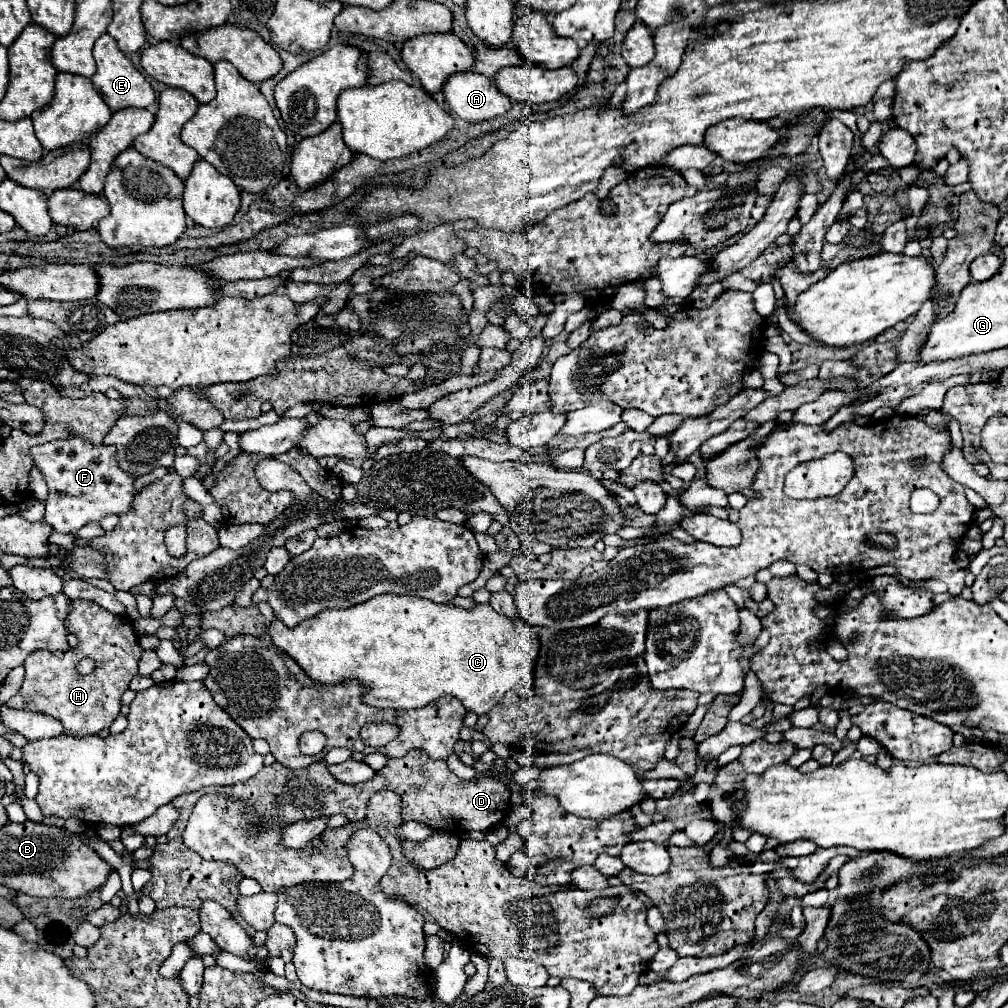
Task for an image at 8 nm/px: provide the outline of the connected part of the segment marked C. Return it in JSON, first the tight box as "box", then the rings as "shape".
{"box":[268,594,538,716],"shape":[[[380,594],[376,598],[370,598],[368,602],[362,602],[358,606],[352,606],[352,608],[344,608],[344,610],[324,610],[304,622],[300,622],[298,626],[294,628],[288,628],[282,620],[274,620],[270,626],[268,626],[268,636],[272,638],[272,642],[284,650],[288,656],[292,656],[296,660],[296,664],[314,680],[314,682],[320,682],[320,684],[342,684],[346,680],[356,680],[360,682],[366,692],[362,696],[362,700],[368,704],[368,706],[374,706],[374,708],[420,708],[420,706],[426,706],[434,700],[438,700],[440,696],[454,696],[458,698],[466,710],[472,710],[476,712],[478,716],[480,714],[488,714],[490,708],[494,704],[498,704],[502,700],[502,696],[512,690],[516,692],[518,696],[522,698],[532,698],[534,696],[534,664],[536,664],[536,658],[538,658],[538,636],[534,632],[534,628],[530,624],[524,624],[524,620],[516,618],[516,620],[510,620],[498,612],[492,610],[490,604],[476,604],[476,608],[472,610],[464,610],[464,608],[458,608],[458,606],[452,606],[452,604],[434,604],[434,602],[428,602],[424,598],[416,598],[416,596],[400,596],[400,594]]]}

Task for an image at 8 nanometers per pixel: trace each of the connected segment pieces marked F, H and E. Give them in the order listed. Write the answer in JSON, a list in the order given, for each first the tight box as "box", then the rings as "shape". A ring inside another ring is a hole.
[{"box":[30,436,140,532],"shape":[[[72,436],[32,446],[30,456],[48,484],[44,522],[56,532],[76,532],[88,522],[100,522],[112,514],[120,516],[134,508],[134,484],[140,476],[124,472],[118,466],[116,448],[106,444],[88,444],[82,436]]]},{"box":[8,600,142,736],"shape":[[[72,600],[66,628],[78,638],[78,648],[70,648],[62,658],[48,650],[32,652],[24,662],[24,684],[20,692],[8,700],[8,706],[56,718],[64,724],[68,736],[94,736],[100,730],[110,728],[118,718],[120,696],[128,690],[130,680],[138,674],[142,648],[134,634],[132,622],[126,616],[116,616],[90,600]],[[84,656],[96,660],[96,668],[90,676],[80,676],[76,672],[76,664]]]},{"box":[92,34,156,112],"shape":[[[102,34],[96,44],[94,44],[94,60],[96,60],[96,74],[92,76],[92,82],[98,90],[98,94],[102,96],[102,100],[110,106],[112,112],[120,110],[120,108],[128,108],[128,106],[136,106],[136,108],[146,108],[156,100],[156,94],[150,86],[150,82],[134,68],[134,64],[124,56],[124,52],[120,52],[116,40],[108,34]]]}]

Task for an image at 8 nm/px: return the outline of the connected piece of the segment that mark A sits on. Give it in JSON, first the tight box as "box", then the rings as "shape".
{"box":[444,70,512,122],"shape":[[[474,70],[452,74],[444,84],[444,96],[450,110],[468,122],[490,120],[512,108],[512,100],[502,96],[490,78]]]}

